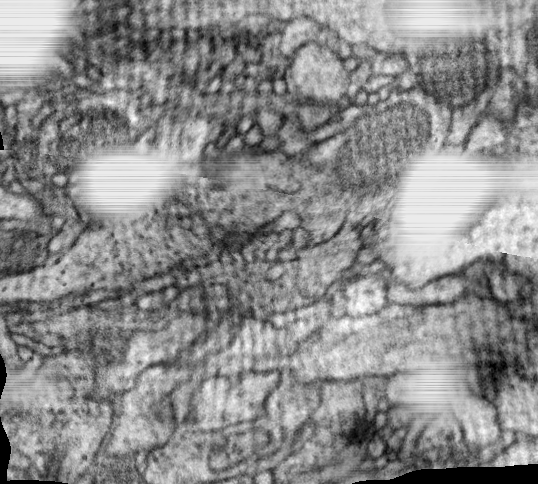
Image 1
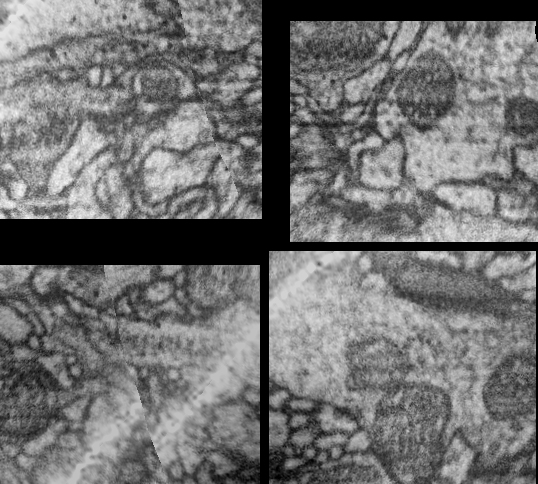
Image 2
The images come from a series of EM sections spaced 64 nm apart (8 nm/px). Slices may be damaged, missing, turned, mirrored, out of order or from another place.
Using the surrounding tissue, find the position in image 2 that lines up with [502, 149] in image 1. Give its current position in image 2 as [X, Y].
[450, 54]

